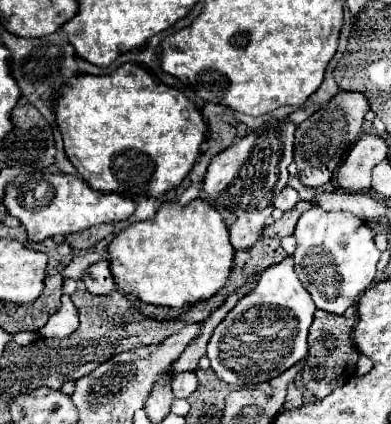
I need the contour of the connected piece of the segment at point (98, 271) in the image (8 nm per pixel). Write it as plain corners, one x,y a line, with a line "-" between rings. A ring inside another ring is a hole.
107,259
91,265
87,275
83,277
83,283
85,283
87,291
93,295
111,295
111,291
115,291
115,287
117,287

